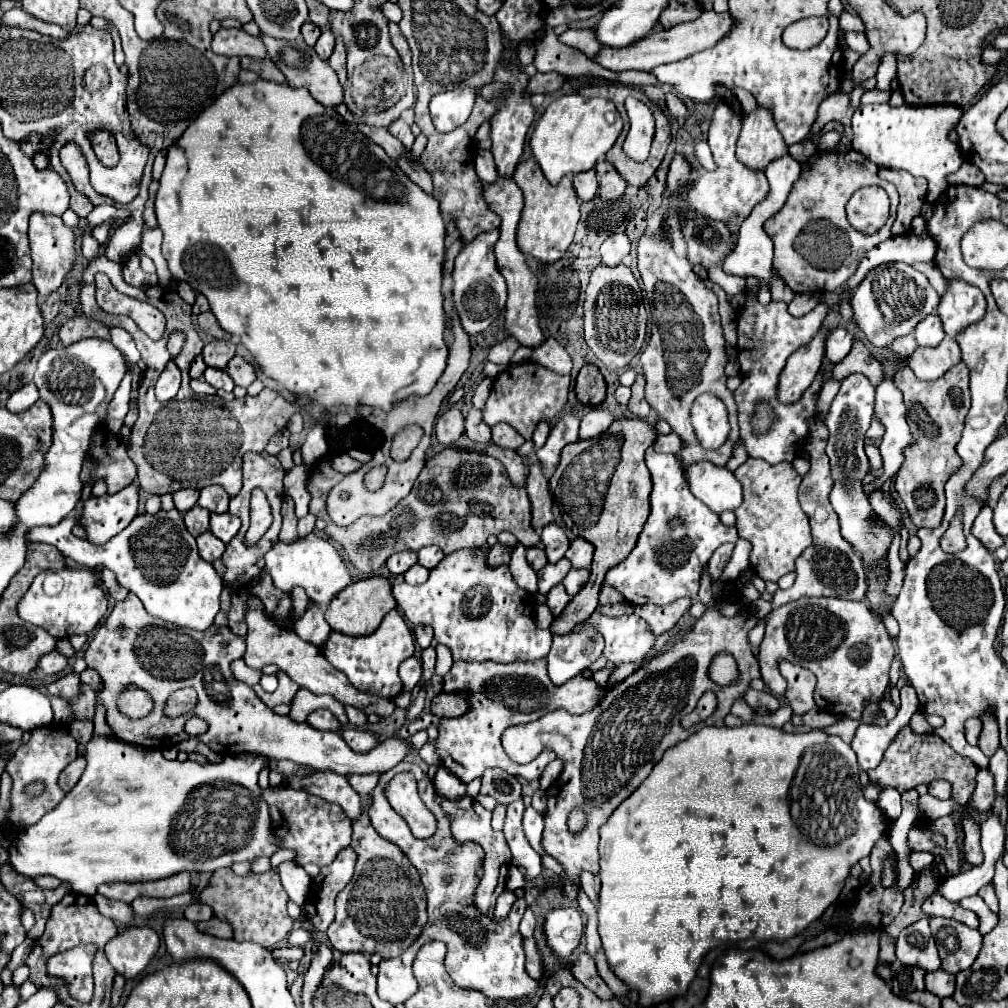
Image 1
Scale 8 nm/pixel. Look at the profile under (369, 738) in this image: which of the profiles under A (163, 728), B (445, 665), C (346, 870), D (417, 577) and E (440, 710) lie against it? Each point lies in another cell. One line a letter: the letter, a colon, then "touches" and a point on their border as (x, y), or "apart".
A: touches (353, 748)
B: apart
C: apart
D: apart
E: apart

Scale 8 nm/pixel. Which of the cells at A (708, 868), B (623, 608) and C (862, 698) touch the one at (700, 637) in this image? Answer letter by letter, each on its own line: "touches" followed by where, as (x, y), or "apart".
A: touches (627, 796)
B: apart
C: touches (758, 666)

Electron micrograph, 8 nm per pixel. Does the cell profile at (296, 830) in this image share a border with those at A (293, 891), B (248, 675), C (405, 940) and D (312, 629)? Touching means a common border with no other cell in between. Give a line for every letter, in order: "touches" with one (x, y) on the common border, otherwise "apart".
A: touches (297, 864)
B: apart
C: touches (351, 833)
D: apart

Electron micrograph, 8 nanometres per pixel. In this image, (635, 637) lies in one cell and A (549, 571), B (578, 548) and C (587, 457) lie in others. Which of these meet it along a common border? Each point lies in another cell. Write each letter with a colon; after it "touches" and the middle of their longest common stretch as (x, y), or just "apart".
A: apart
B: apart
C: touches (582, 622)

